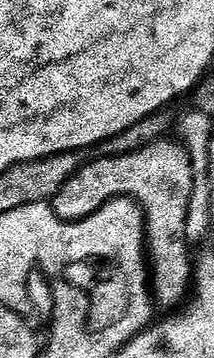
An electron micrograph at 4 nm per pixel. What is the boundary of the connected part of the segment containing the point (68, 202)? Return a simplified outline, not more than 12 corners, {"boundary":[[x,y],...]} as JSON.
{"boundary":[[178,140],[96,157],[53,199],[82,222],[138,202],[158,305],[193,286],[187,217],[197,171]]}

